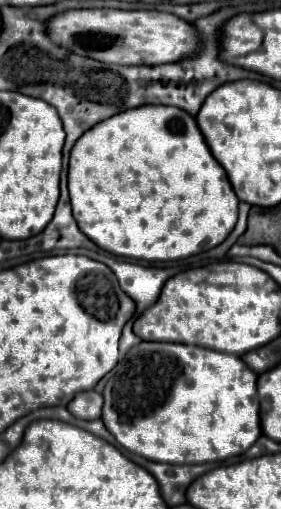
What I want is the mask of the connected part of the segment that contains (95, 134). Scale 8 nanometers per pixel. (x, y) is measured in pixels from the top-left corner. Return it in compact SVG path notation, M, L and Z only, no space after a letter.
M138 106L88 130L70 153L68 191L80 230L102 250L136 260L164 262L200 254L222 244L238 220L238 198L224 168L206 146L196 118L176 106Z

